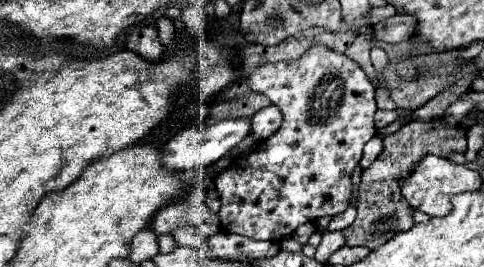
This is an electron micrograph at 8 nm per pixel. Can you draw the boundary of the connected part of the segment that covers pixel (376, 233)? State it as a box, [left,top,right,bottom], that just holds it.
[343,118,467,250]

